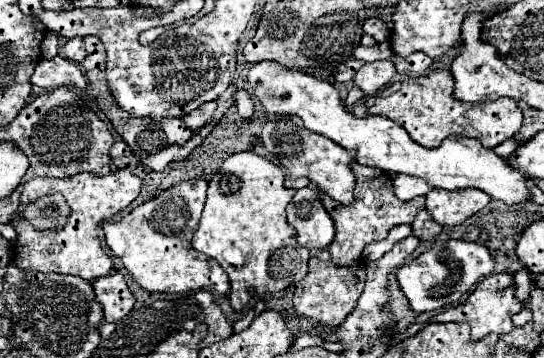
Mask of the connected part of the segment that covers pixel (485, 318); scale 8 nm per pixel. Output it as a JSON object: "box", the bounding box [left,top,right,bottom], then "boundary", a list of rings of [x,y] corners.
{"box":[431,273,521,339],"boundary":[[[497,273],[487,275],[479,281],[477,289],[467,297],[465,303],[459,303],[457,307],[451,307],[439,315],[435,315],[431,321],[439,323],[467,323],[471,327],[471,339],[481,339],[487,333],[507,333],[513,327],[513,313],[521,309],[521,303],[515,299],[515,287],[513,287],[513,275],[511,273]]]}

